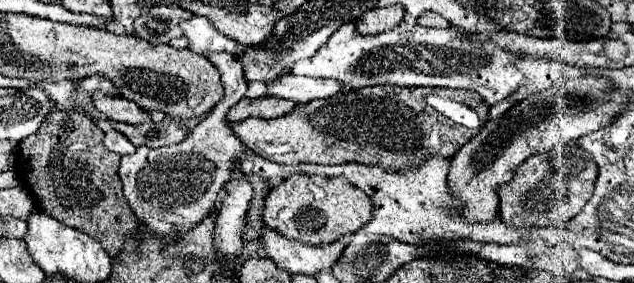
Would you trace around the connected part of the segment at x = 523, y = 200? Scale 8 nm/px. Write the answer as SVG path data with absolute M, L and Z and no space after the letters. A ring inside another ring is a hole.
M576 143L568 145L562 155L550 151L532 155L514 169L514 175L506 185L496 189L500 201L500 219L516 229L548 227L560 223L562 219L572 219L592 197L596 175L598 169L594 161Z

